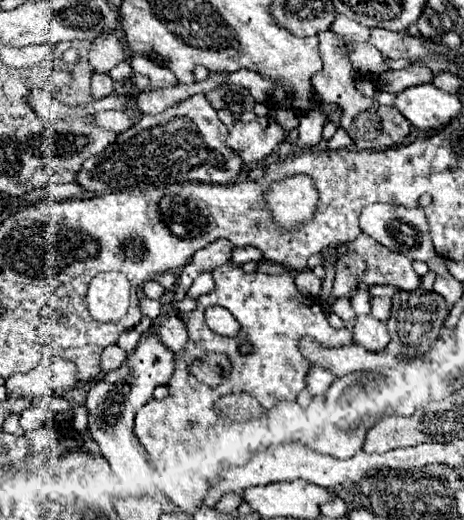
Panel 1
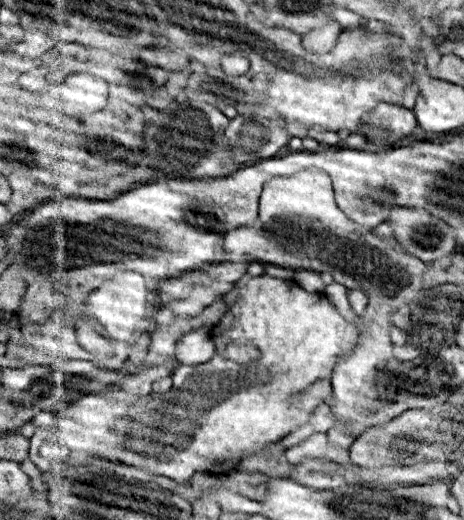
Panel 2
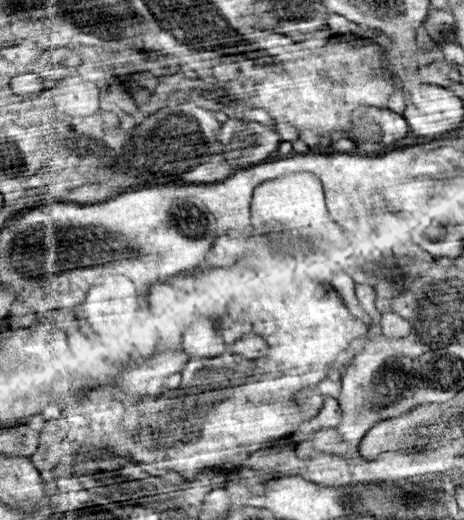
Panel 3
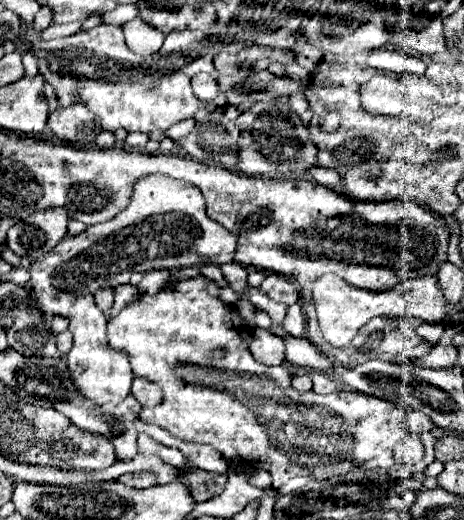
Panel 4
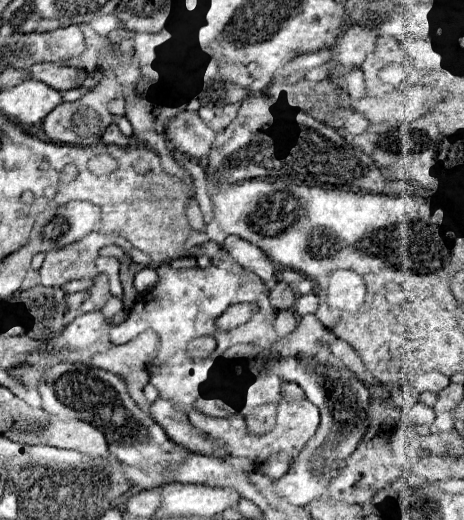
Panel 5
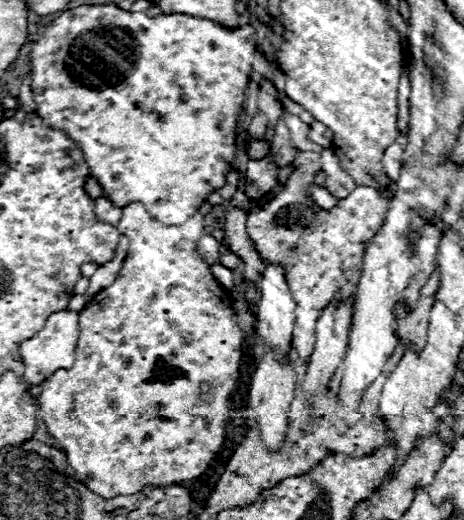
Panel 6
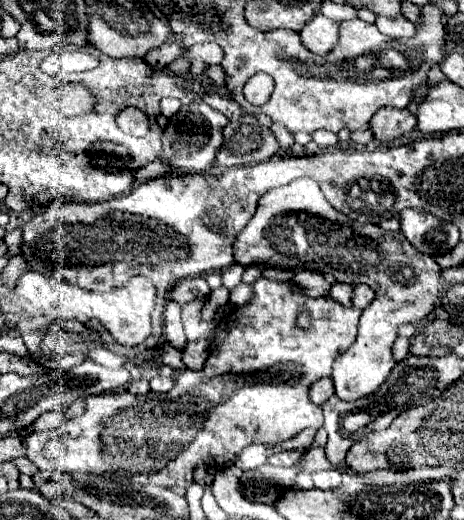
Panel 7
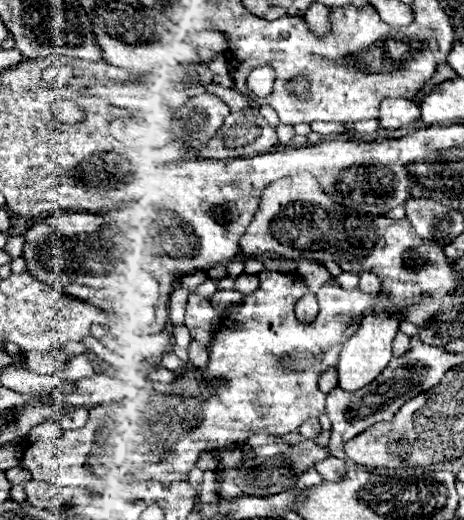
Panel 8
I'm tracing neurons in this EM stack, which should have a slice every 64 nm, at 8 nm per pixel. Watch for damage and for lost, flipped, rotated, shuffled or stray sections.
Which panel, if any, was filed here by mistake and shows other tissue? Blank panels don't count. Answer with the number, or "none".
6

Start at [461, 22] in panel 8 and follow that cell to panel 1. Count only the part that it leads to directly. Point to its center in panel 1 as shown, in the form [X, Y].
[432, 25]

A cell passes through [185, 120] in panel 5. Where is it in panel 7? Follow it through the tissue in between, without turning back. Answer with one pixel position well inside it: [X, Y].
[247, 141]

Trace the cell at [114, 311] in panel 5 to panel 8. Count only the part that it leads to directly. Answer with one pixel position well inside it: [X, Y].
[368, 282]

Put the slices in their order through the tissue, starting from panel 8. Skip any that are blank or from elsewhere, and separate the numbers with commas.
8, 7, 4, 2, 3, 1, 5

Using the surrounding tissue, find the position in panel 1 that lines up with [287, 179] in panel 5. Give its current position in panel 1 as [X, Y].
[166, 182]

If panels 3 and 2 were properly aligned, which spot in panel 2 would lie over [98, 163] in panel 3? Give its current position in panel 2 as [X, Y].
[107, 158]

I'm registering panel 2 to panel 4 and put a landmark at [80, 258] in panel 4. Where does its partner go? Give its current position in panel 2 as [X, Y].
[383, 258]

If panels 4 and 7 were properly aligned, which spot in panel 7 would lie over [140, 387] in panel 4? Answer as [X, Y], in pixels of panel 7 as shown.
[323, 387]

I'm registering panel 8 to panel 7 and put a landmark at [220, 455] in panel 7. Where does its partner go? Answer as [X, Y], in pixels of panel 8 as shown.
[222, 445]

